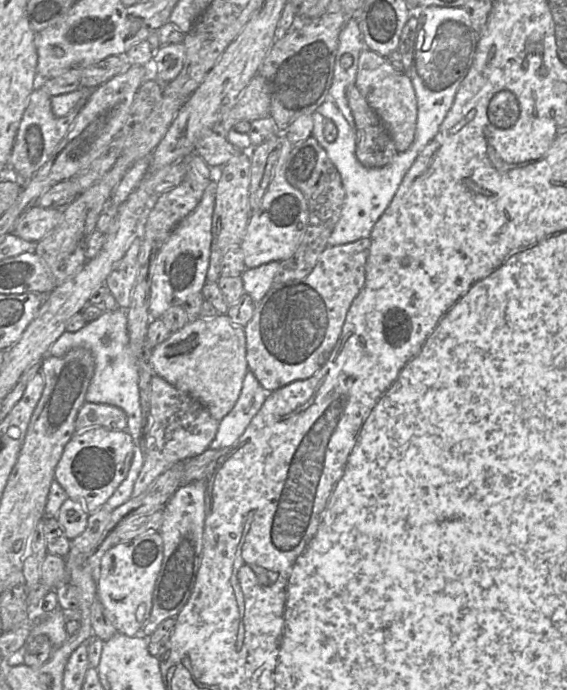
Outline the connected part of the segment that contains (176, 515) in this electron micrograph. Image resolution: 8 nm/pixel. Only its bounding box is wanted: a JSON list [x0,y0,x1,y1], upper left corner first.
[142,481,205,638]

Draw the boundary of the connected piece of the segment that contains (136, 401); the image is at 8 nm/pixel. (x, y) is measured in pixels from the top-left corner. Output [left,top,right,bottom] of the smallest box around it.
[42,308,144,512]

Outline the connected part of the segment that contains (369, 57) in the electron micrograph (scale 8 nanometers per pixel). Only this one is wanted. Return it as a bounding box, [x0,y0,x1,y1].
[355,48,417,151]

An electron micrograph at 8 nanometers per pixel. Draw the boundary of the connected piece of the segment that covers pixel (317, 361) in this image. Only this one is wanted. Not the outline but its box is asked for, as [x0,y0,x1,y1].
[244,238,370,393]

